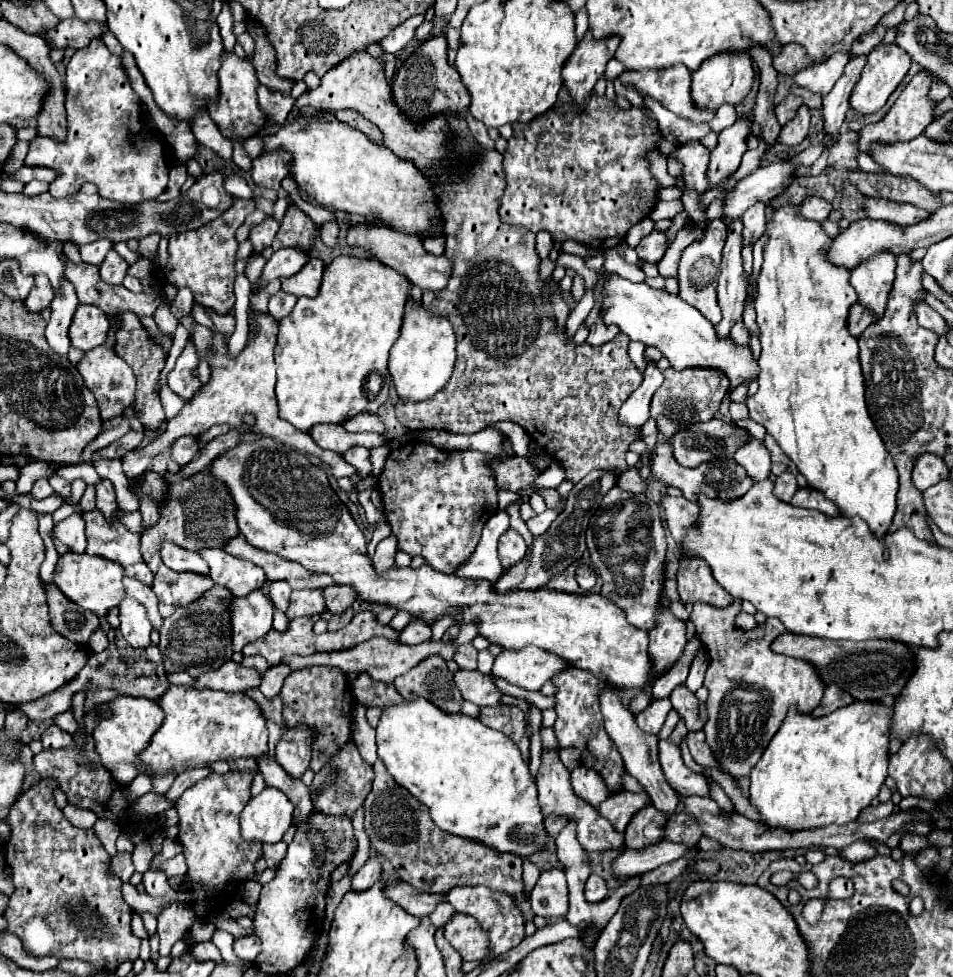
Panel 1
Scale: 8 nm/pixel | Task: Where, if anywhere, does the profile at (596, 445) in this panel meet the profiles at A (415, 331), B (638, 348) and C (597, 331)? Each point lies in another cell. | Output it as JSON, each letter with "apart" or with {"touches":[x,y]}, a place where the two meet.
{"A":{"touches":[454,350]},"B":{"touches":[632,359]},"C":{"touches":[600,345]}}

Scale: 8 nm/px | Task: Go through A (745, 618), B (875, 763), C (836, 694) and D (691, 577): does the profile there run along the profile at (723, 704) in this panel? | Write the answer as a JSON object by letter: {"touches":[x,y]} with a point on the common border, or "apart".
{"A":{"touches":[739,628]},"B":{"touches":[775,733]},"C":{"touches":[819,702]},"D":{"touches":[714,605]}}

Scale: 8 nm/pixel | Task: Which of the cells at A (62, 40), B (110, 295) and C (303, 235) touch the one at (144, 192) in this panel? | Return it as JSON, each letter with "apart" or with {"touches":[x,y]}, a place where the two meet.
{"A":{"touches":[88,43]},"B":"apart","C":"apart"}

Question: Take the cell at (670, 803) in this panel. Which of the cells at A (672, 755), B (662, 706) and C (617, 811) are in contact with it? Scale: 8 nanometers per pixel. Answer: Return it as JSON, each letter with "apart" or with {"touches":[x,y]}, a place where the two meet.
{"A":{"touches":[663,770]},"B":{"touches":[637,725]},"C":{"touches":[648,796]}}

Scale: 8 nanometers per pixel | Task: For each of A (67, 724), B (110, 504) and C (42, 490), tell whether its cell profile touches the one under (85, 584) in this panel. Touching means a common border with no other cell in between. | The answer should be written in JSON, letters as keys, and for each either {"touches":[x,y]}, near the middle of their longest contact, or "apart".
{"A":"apart","B":"apart","C":"apart"}

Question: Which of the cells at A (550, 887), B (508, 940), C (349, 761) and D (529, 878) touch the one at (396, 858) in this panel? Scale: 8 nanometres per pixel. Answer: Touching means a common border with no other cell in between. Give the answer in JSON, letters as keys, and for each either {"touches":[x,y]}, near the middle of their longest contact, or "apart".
{"A":{"touches":[531,906]},"B":{"touches":[494,890]},"C":{"touches":[372,784]},"D":{"touches":[523,879]}}

